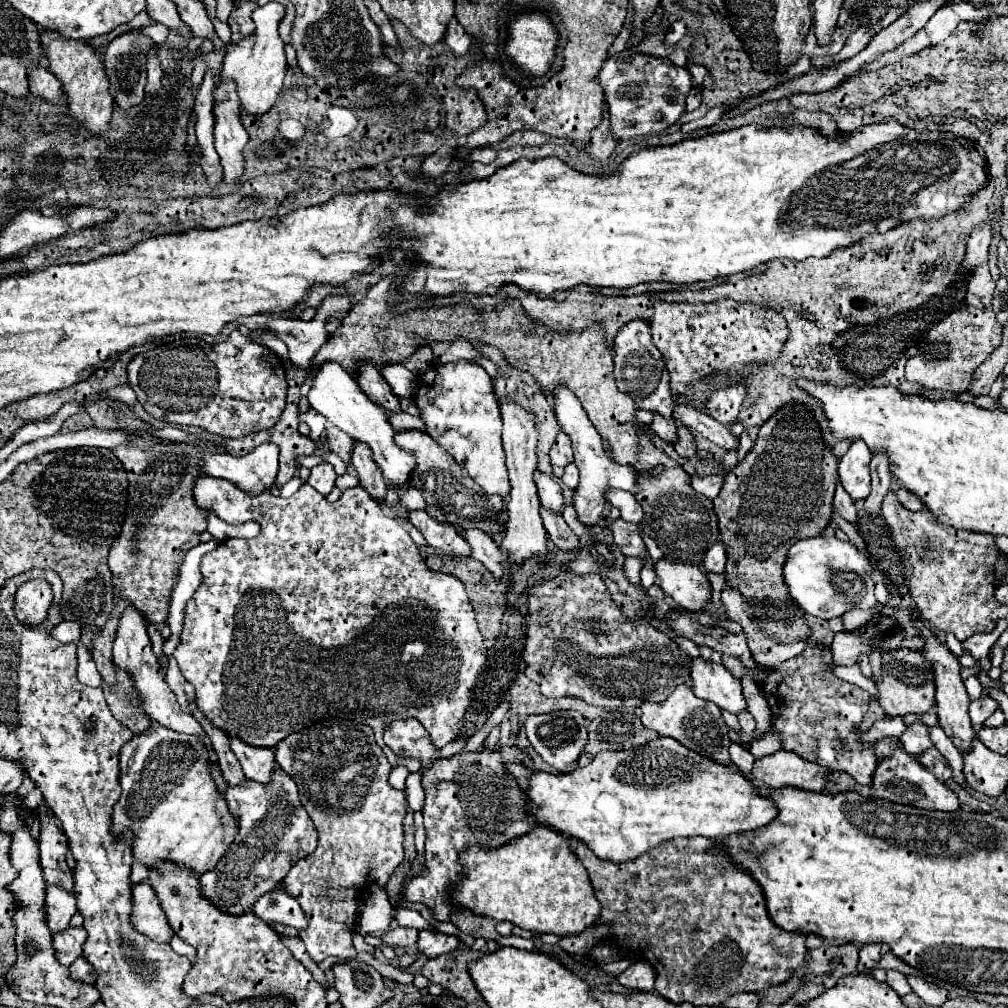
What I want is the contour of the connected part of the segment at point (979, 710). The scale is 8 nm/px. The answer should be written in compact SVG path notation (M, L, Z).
M985 697L985 699L977 699L971 701L969 705L969 715L971 715L971 723L979 723L983 725L983 721L993 715L999 709L999 703L993 697Z

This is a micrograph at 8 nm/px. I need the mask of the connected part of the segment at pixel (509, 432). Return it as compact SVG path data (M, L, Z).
M507 397L499 399L499 407L501 407L501 415L503 415L503 439L505 439L505 453L507 453L507 471L509 471L509 481L511 481L511 493L509 493L509 503L507 503L507 511L509 511L509 519L505 523L505 537L501 539L501 549L507 551L509 561L515 561L517 565L523 563L529 557L547 555L547 533L545 527L541 525L541 517L539 517L539 497L537 497L537 489L535 489L535 481L533 481L533 473L537 469L537 423L535 423L535 413L525 409L523 405L519 405L517 401L511 401Z

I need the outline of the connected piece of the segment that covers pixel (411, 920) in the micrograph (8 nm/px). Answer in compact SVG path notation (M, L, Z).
M395 907L393 909L393 919L403 925L403 927L415 927L415 929L429 929L429 921L421 917L419 911L415 909L409 909L409 907Z

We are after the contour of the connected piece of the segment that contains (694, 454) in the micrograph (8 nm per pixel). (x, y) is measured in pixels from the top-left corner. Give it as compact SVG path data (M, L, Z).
M679 425L679 427L677 427L675 451L677 451L677 455L681 455L683 459L697 459L697 457L699 457L695 437L693 437L693 435L689 435L689 429L687 429L687 427L683 427L683 425Z

